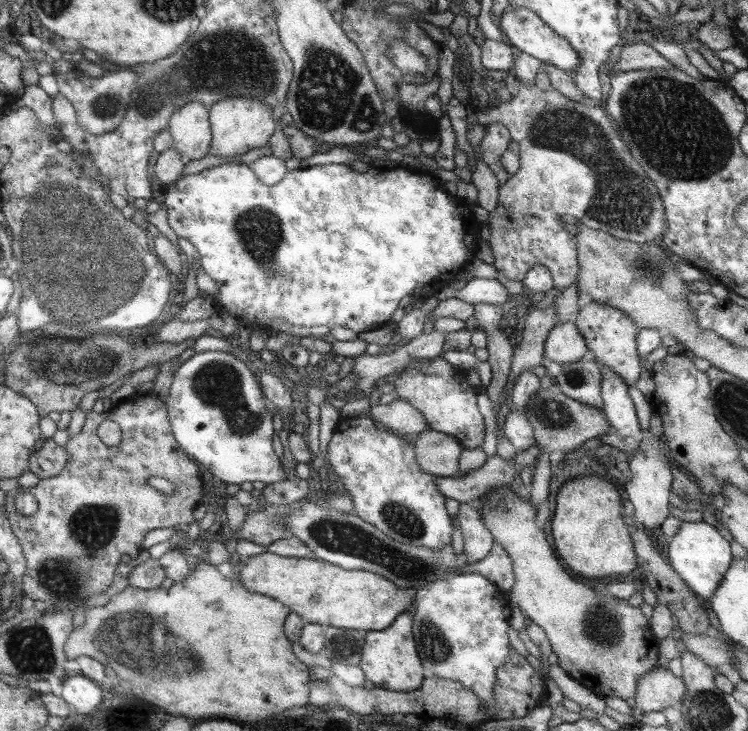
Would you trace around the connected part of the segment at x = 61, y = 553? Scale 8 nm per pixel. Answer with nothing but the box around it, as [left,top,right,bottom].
[5,394,201,611]

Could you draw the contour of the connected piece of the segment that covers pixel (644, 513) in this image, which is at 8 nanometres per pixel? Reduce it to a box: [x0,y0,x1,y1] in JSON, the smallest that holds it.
[623,438,671,529]

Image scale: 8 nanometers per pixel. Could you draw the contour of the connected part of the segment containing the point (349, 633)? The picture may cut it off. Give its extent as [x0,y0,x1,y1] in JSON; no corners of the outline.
[322,626,366,665]

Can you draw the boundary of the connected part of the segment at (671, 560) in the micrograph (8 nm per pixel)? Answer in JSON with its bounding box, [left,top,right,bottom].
[666,520,731,600]

